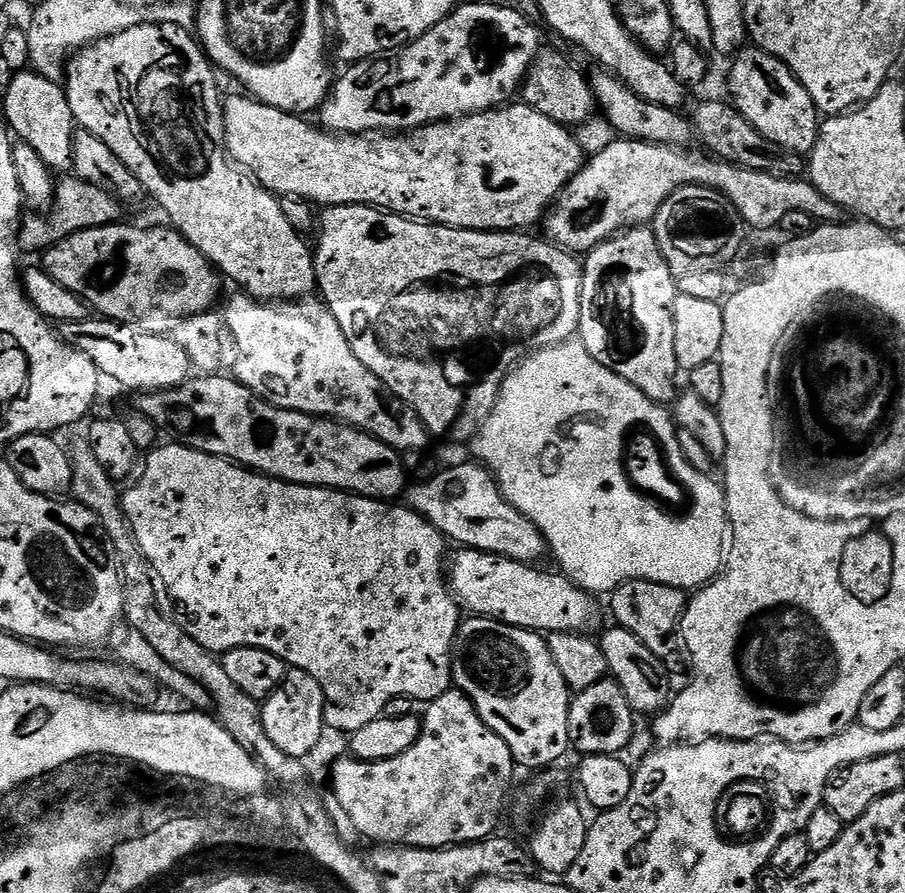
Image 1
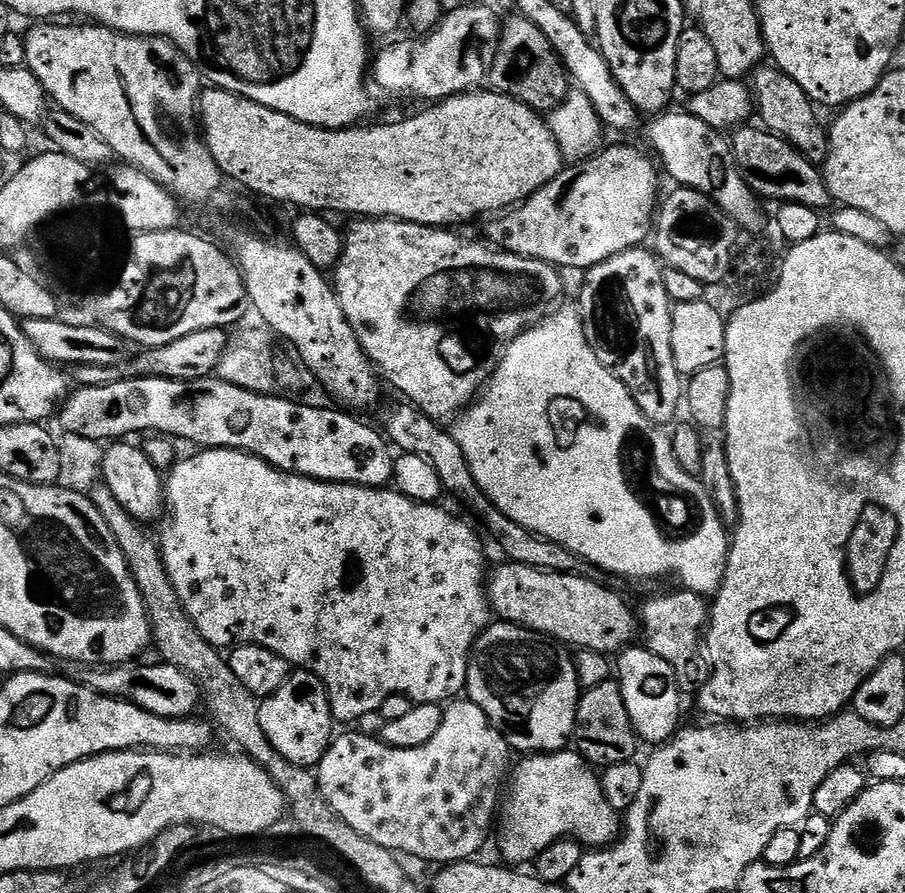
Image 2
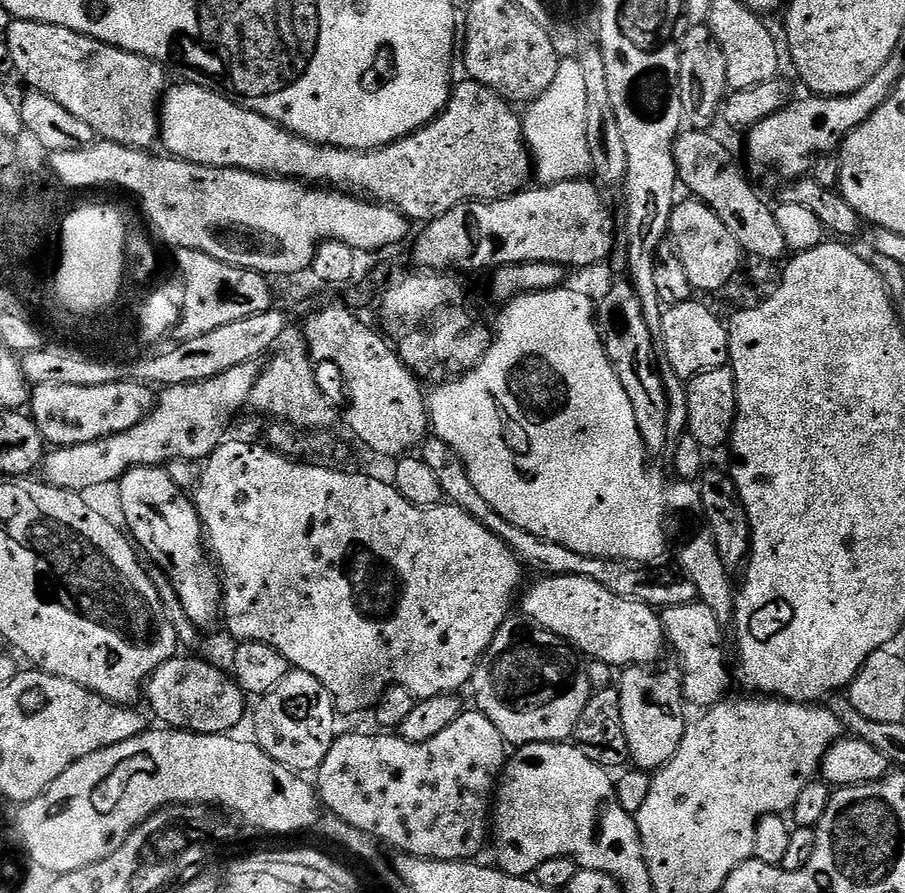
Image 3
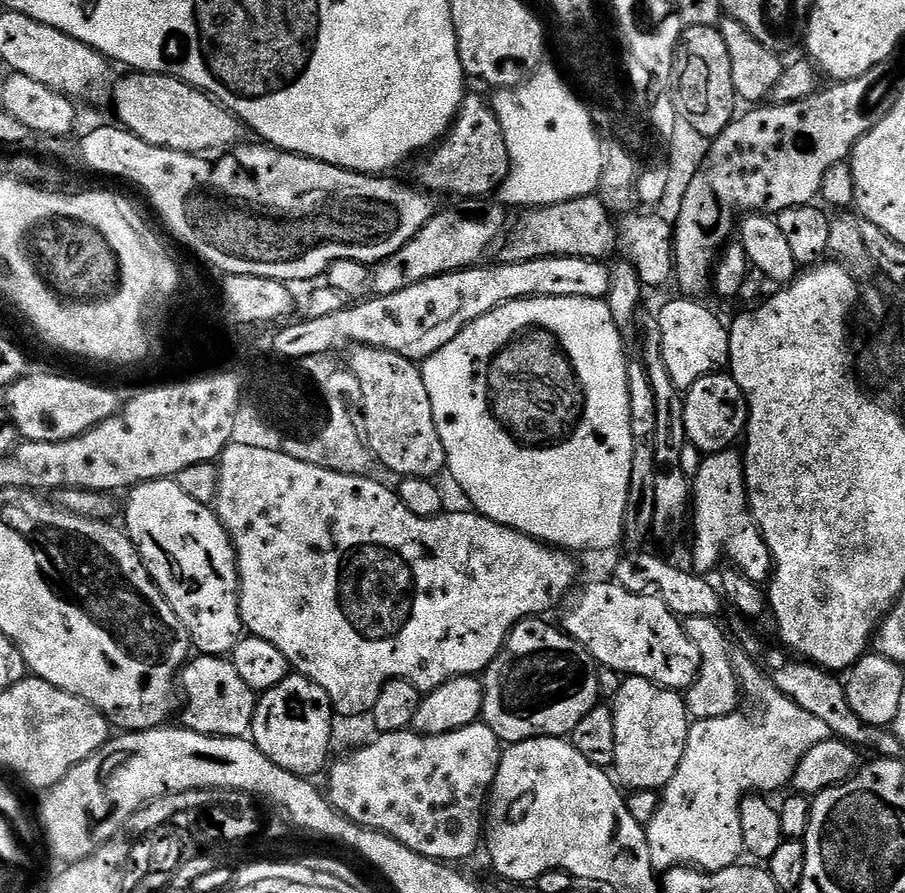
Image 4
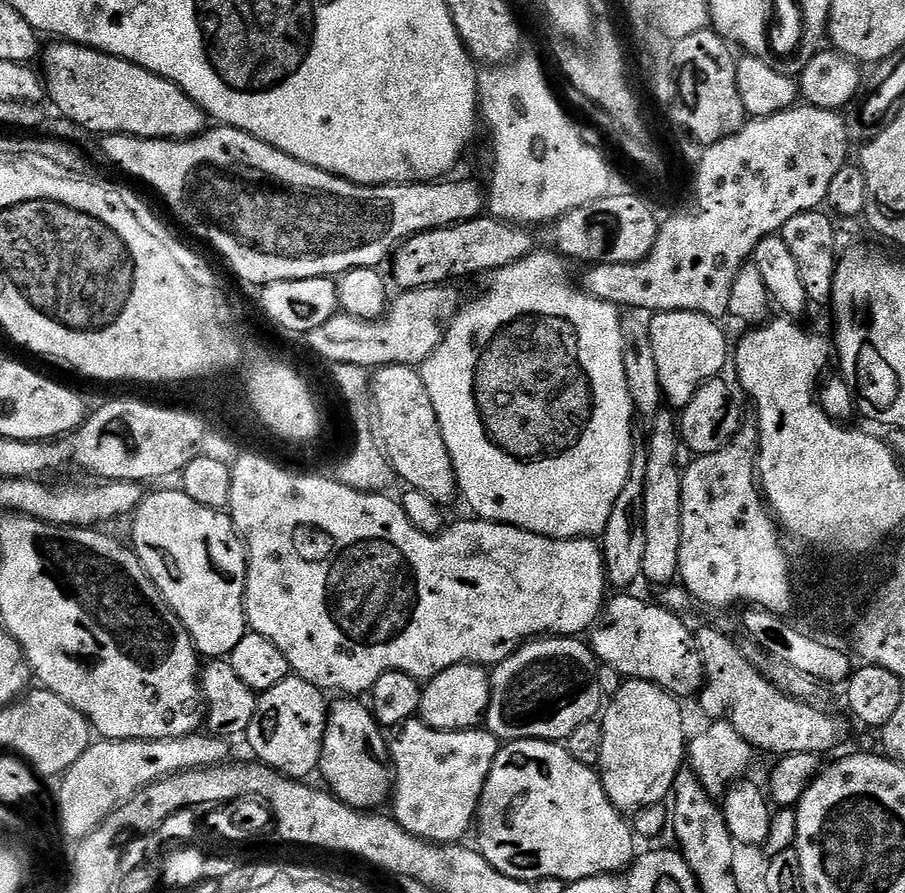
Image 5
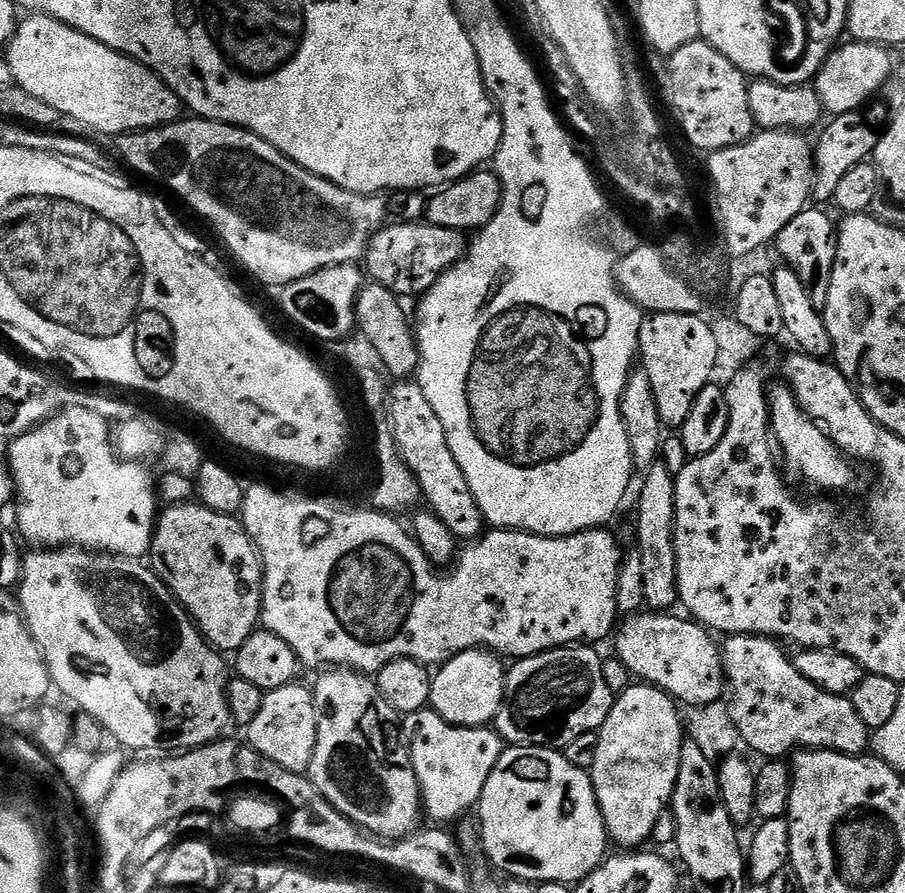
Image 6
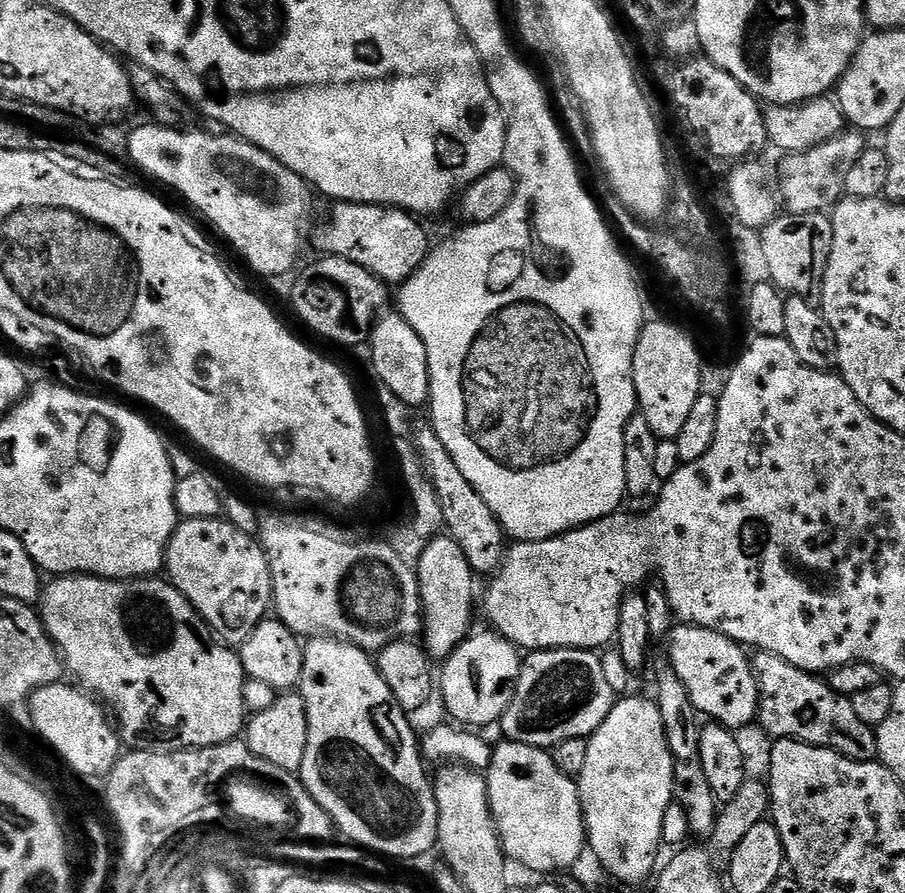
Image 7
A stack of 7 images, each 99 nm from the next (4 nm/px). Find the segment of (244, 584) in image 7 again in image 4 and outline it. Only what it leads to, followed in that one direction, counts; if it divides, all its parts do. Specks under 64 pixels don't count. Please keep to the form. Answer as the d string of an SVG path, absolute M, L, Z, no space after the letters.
M172 478L167 480L146 480L142 484L135 485L127 493L127 496L128 509L124 512L125 525L123 524L126 535L132 539L133 546L138 550L141 558L144 559L144 565L148 568L149 574L152 575L152 580L158 586L158 590L166 598L170 610L174 610L178 622L182 622L182 626L188 631L191 647L201 656L227 657L234 650L236 643L245 635L246 629L240 617L240 574L236 571L236 553L229 541L227 532L224 531L224 525L221 524L219 516L209 505L194 502L194 498L190 498L190 494L185 494L182 491L182 486L178 486L175 479Z

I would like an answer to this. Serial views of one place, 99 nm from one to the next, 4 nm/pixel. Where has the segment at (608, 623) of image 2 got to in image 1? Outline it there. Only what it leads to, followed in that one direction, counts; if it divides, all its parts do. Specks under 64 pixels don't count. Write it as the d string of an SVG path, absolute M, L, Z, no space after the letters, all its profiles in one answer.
M464 548L457 552L460 553L450 560L450 587L457 601L477 617L541 634L584 634L596 620L593 593L583 592L563 574L555 576L552 572L543 572L540 566L501 558L495 552L480 552L477 548Z

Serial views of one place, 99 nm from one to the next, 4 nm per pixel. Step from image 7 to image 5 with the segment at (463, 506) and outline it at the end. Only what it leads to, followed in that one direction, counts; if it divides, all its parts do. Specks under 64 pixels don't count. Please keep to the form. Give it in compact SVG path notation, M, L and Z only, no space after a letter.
M391 364L385 368L375 369L371 373L372 407L374 420L378 425L378 439L392 464L392 471L408 483L409 489L430 494L441 506L448 506L452 499L457 499L456 471L450 458L450 450L446 450L446 442L442 438L442 430L438 422L438 414L434 414L434 402L430 402L430 390L426 390L423 375L416 368L405 364Z

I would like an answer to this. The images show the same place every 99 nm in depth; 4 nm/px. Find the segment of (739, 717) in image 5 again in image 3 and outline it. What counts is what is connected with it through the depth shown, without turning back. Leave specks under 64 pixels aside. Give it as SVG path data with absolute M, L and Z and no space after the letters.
M702 602L695 604L687 604L686 606L674 606L673 608L665 608L660 612L660 621L664 627L665 641L674 651L680 655L680 664L684 667L684 680L682 679L682 691L685 701L689 705L692 704L699 710L707 710L716 707L725 699L724 696L728 692L728 676L730 680L730 668L724 665L724 652L720 649L720 639L723 638L725 629L720 623L720 619L714 614L714 610L710 610L710 606L706 606Z

